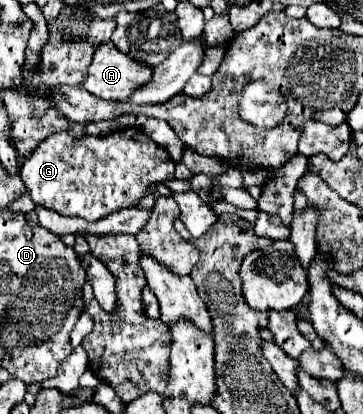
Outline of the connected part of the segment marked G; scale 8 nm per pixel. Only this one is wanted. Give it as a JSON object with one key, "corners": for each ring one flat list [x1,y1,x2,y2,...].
{"corners":[[119,129,103,136,87,134,79,140,69,132,51,134,23,160,21,180,31,200,63,216,81,216,89,222,133,206,145,196,151,182,171,180,175,172,175,162,163,146,139,144,141,134,135,134,129,136,129,144,125,144,125,130,119,134]]}

